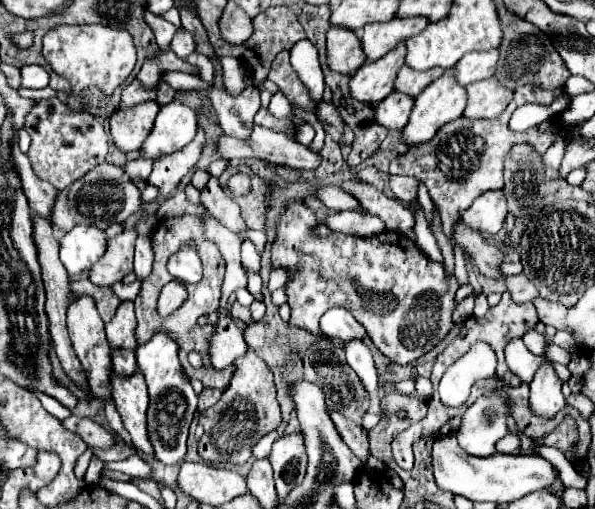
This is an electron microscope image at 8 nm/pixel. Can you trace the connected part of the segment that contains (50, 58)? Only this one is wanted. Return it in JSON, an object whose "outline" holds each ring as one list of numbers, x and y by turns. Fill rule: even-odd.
{"outline":[[96,24,52,28,52,32,44,36,42,56,52,66,52,70,56,68,54,72,58,76,66,78,72,84,74,94,68,96,68,106,76,112,82,108,80,104,82,90,100,90,104,94,112,94,114,88,118,88,128,78,128,74,136,64,136,48,132,44,132,36,124,30,114,30,108,26,96,26]]}

